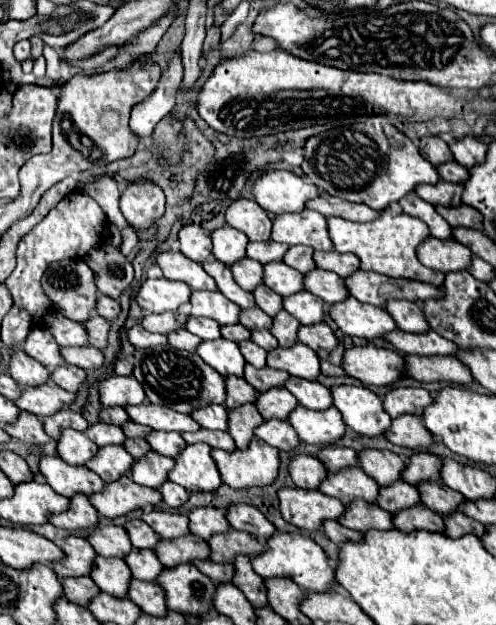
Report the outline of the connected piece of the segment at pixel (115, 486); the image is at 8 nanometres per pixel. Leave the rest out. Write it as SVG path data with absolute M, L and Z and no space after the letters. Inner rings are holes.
M123 476L111 484L105 486L105 490L95 492L91 498L91 504L99 510L99 514L107 518L119 518L133 510L147 508L147 506L159 506L163 502L163 496L159 490L139 486L129 476Z

